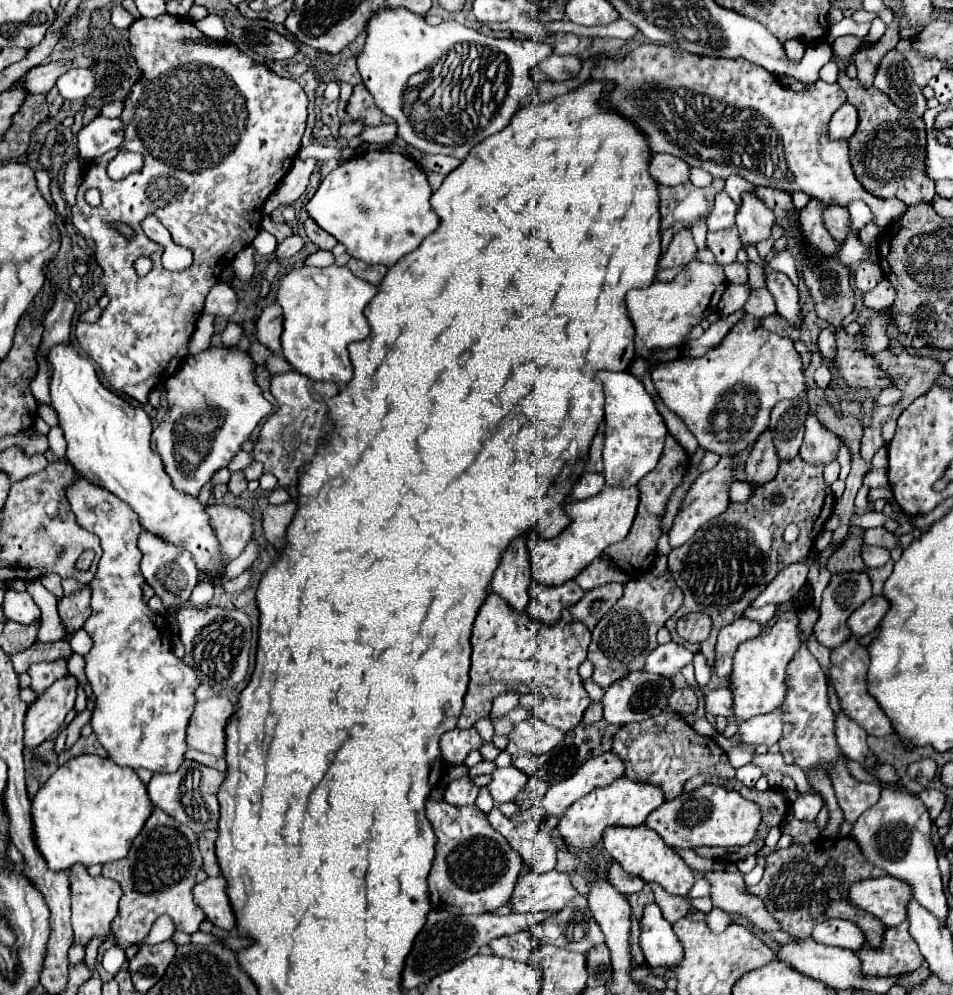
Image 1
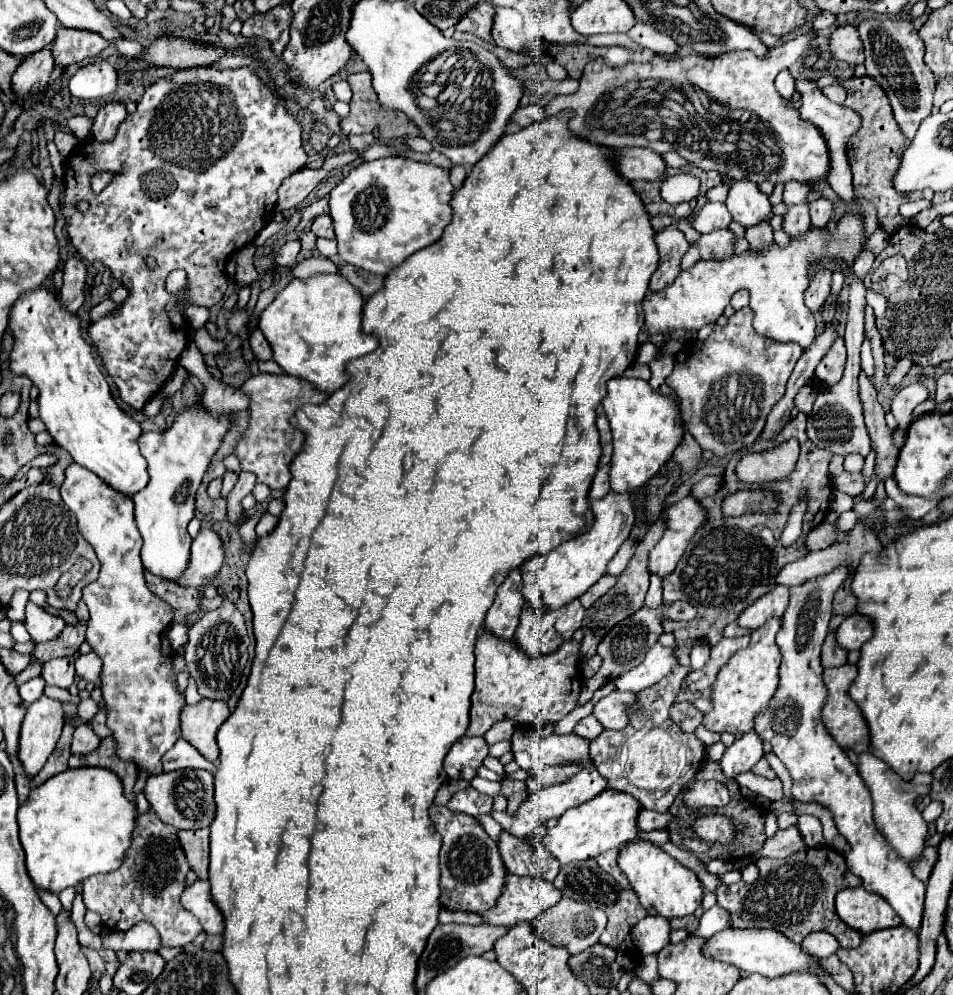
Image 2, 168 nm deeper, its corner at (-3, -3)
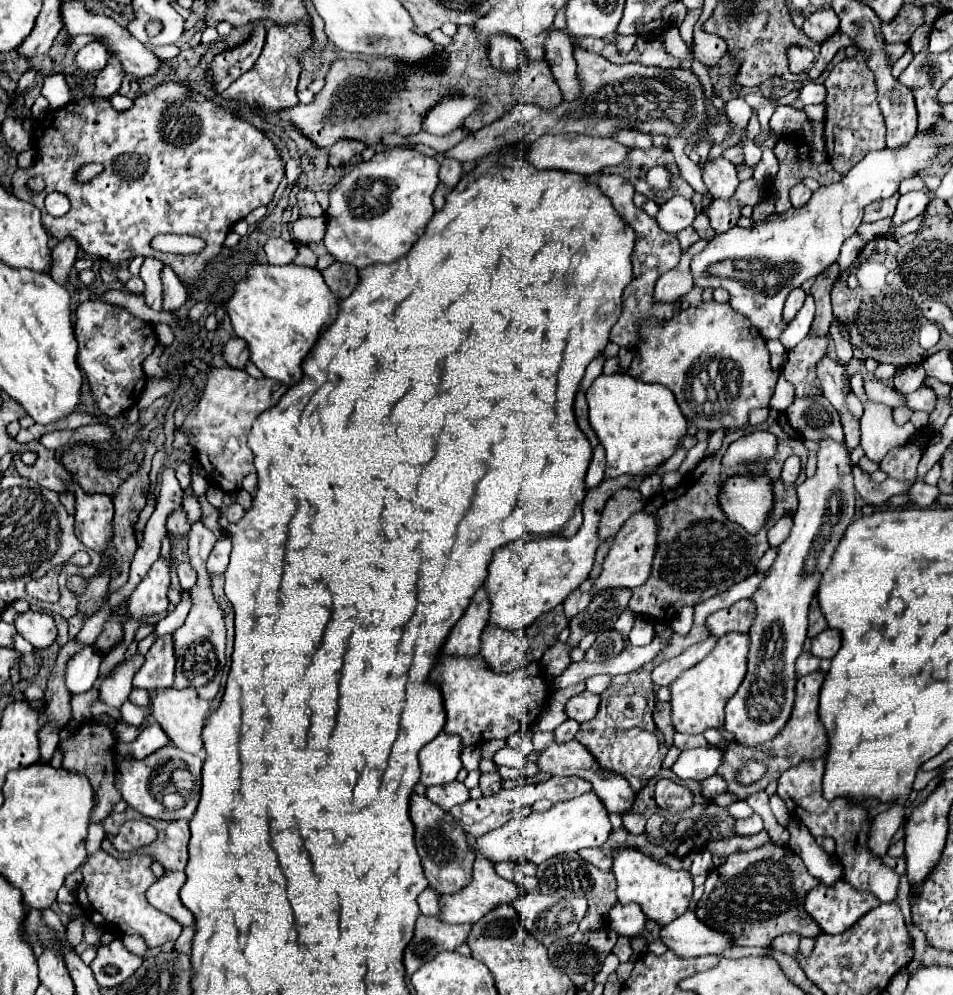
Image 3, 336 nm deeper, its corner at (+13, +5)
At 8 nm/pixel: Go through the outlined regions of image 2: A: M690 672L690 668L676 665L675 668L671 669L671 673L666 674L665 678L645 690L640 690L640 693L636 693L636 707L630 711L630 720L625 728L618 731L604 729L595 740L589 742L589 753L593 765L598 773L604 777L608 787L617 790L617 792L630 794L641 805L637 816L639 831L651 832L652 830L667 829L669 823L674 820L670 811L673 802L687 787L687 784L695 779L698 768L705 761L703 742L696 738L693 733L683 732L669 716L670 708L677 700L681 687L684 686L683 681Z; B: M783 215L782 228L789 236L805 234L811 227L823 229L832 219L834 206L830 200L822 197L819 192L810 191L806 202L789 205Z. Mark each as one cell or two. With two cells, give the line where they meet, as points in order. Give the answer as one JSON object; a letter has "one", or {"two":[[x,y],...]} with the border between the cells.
{"A":{"two":[[641,807],[644,806],[661,812],[669,810]]},"B":{"two":[[820,198],[816,198],[808,207],[808,215],[812,226]]}}

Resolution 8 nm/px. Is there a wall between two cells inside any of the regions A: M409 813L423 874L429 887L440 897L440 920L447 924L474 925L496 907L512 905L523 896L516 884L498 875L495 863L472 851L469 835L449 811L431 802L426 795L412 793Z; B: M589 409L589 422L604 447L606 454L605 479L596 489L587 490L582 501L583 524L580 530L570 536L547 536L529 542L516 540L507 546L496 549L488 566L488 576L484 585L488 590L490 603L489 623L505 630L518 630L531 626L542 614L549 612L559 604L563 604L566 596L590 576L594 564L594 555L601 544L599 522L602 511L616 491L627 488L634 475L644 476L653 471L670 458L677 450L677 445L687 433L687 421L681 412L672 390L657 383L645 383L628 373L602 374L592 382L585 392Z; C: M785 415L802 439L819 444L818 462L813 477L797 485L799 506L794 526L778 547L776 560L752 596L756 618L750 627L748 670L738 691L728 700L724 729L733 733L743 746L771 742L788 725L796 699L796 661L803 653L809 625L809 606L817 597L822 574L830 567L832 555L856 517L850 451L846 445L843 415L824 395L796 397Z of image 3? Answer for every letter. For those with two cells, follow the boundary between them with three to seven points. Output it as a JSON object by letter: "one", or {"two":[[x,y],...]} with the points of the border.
{"A":{"two":[[476,854],[472,865],[471,880],[454,893],[444,894],[440,897]]},"B":{"two":[[633,475],[623,473],[619,476],[605,479]]},"C":{"two":[[817,442],[825,438],[831,438],[844,445]]}}

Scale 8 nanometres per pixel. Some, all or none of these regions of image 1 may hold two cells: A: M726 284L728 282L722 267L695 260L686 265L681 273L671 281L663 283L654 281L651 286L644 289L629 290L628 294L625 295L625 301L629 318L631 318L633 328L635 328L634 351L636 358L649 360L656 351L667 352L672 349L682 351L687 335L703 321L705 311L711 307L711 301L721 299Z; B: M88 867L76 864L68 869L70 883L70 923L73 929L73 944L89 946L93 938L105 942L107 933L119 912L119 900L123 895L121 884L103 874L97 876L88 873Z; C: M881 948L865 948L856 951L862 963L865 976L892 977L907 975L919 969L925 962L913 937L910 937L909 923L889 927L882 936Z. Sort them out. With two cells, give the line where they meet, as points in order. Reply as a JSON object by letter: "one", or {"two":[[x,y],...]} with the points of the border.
{"A":"one","B":"one","C":"one"}

